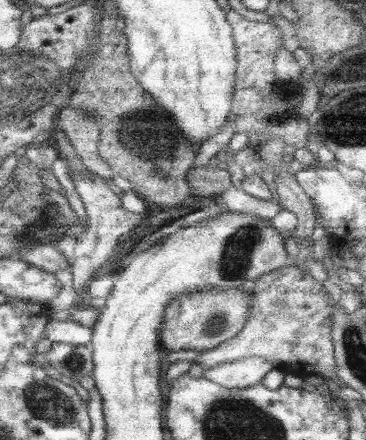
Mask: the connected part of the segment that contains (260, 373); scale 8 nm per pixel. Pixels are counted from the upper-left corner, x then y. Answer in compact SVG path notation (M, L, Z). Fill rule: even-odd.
M246 357L245 359L238 359L231 363L220 363L207 371L202 373L202 377L208 379L209 382L217 384L227 389L245 389L260 383L261 378L272 368L268 361L262 357Z

